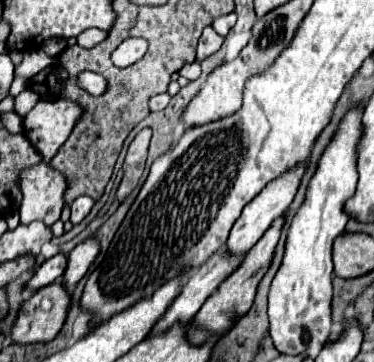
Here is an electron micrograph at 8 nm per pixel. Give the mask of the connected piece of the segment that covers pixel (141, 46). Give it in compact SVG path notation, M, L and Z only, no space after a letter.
M128 38L124 40L112 54L112 62L118 68L126 68L132 66L134 62L138 62L148 50L148 40L144 38Z

